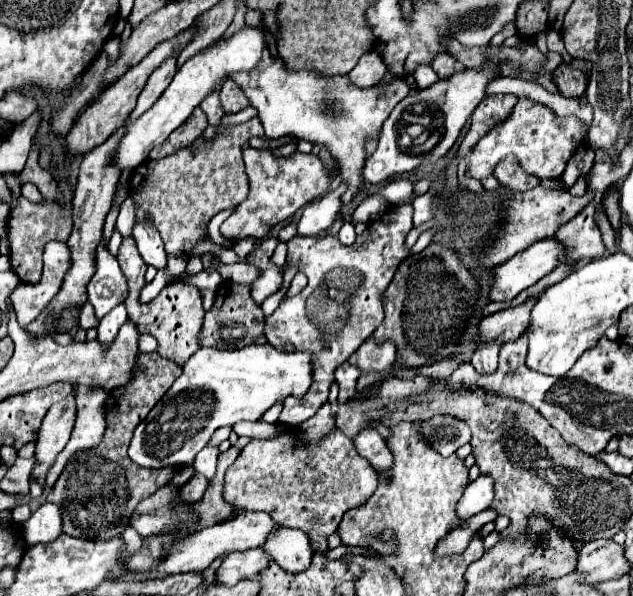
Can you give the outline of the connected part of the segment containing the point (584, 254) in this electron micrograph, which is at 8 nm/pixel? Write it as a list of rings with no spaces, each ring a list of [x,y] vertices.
[[[590,202],[576,218],[560,226],[560,230],[556,232],[556,238],[560,238],[560,242],[568,242],[568,246],[572,246],[572,254],[566,262],[588,262],[596,256],[602,256],[602,252],[606,250],[602,242],[602,232],[596,222],[598,208],[598,202]]]

